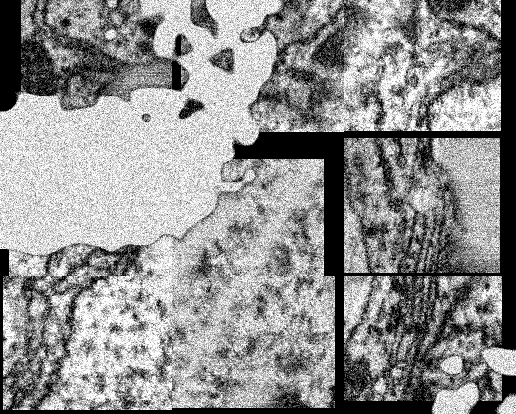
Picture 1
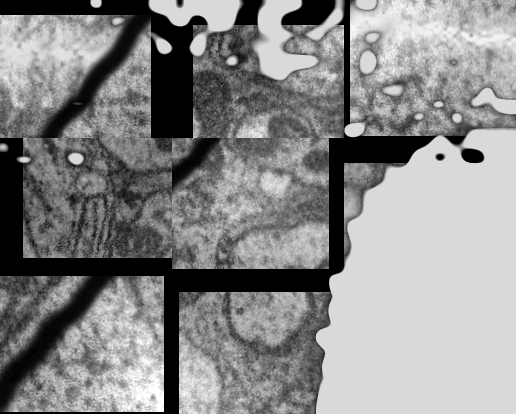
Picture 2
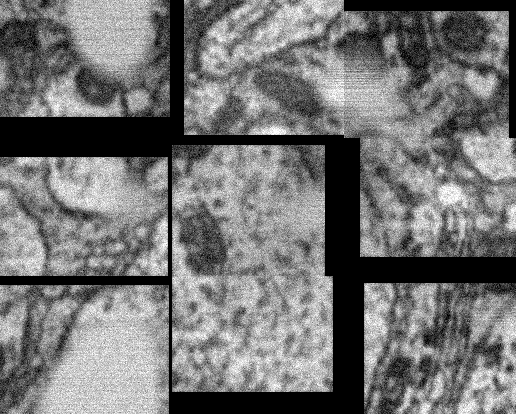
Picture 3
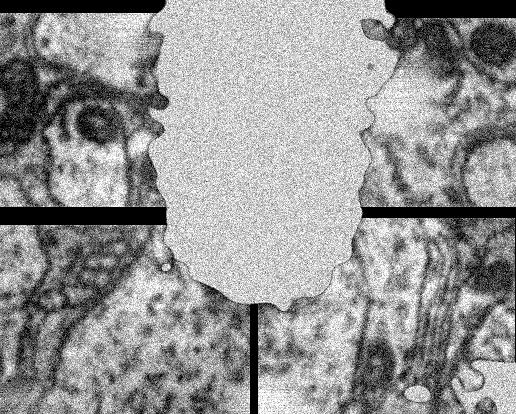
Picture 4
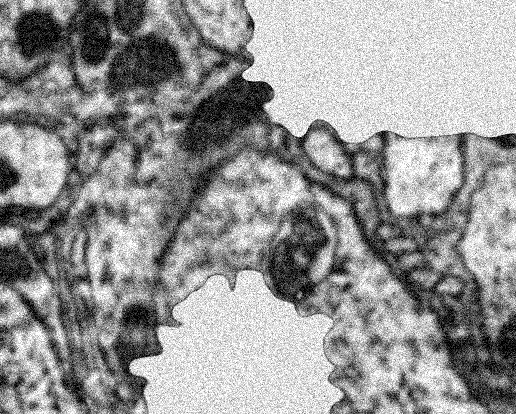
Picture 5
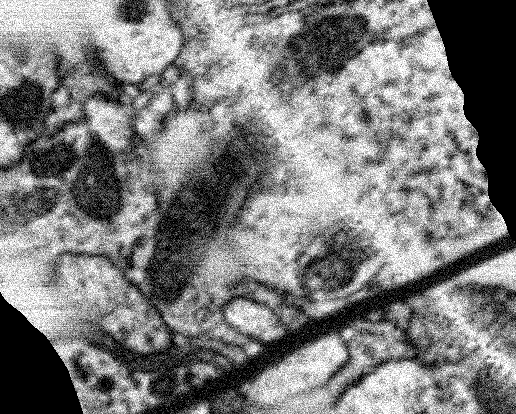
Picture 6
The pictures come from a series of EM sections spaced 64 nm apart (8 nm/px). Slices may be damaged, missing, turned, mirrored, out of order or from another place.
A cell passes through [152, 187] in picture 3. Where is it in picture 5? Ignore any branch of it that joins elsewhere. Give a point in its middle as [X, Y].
[321, 147]

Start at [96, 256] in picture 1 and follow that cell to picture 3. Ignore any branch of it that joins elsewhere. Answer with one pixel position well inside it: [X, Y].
[99, 263]

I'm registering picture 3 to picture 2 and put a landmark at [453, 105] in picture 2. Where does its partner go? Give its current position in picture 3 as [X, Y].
[266, 373]

